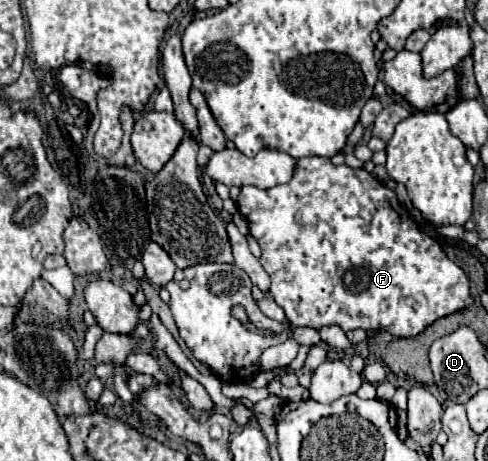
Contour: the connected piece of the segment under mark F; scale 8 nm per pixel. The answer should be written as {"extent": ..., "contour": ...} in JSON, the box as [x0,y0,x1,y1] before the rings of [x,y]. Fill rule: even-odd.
{"extent":[237,157,471,337],"contour":[[[303,157],[303,159],[297,161],[295,177],[285,185],[277,185],[277,187],[271,187],[271,189],[259,189],[259,187],[253,187],[253,185],[241,187],[241,195],[237,199],[237,209],[241,211],[241,215],[245,219],[249,219],[251,235],[257,239],[257,243],[259,243],[259,247],[263,251],[261,253],[261,265],[265,267],[265,271],[271,277],[271,289],[269,291],[271,291],[275,303],[285,311],[285,315],[287,315],[287,319],[291,321],[293,327],[321,329],[321,327],[329,327],[329,325],[339,325],[343,331],[351,331],[351,329],[365,329],[365,331],[385,329],[385,331],[389,331],[391,335],[397,335],[397,337],[415,337],[425,327],[429,327],[433,321],[437,321],[439,317],[445,317],[449,313],[455,313],[455,311],[465,309],[467,305],[471,305],[469,281],[467,281],[463,269],[457,267],[443,253],[443,249],[439,247],[439,243],[435,239],[431,239],[419,228],[409,213],[400,205],[395,191],[385,187],[383,183],[379,183],[365,169],[351,169],[347,165],[333,165],[331,159],[327,159],[327,157]],[[393,299],[403,299],[403,303],[393,305],[389,309],[389,303]]]}

